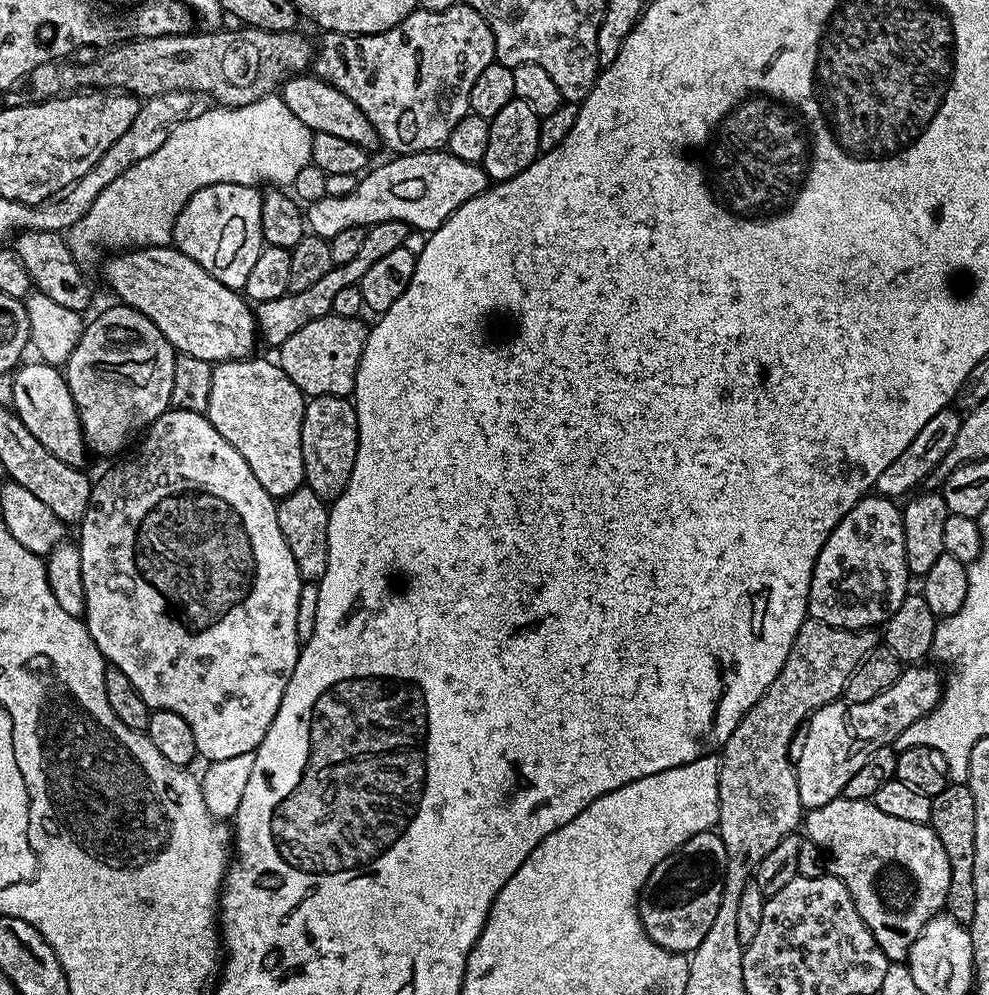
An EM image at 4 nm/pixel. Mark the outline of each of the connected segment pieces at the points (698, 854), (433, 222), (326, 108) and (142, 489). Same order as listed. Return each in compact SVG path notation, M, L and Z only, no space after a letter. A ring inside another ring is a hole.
M719 831L694 834L674 854L670 854L650 874L640 892L640 921L646 934L658 946L671 952L692 953L706 938L726 882L726 846Z
M447 150L410 152L397 155L359 177L355 190L344 197L325 196L322 235L330 241L334 234L351 228L367 229L378 222L406 222L409 229L431 234L452 217L454 210L489 187L488 175L480 164L462 162Z
M315 74L291 76L289 80L283 81L282 95L286 106L294 110L297 122L304 124L305 129L313 134L335 134L338 138L346 138L346 142L354 142L354 146L369 150L381 143L380 135L376 133L374 126L370 126L370 118L366 118L366 114L362 114L362 110L358 110L358 106L354 106L354 102L346 98L342 90L327 84Z
M172 408L161 414L153 424L148 425L146 435L139 441L139 444L140 449L129 460L114 465L100 481L97 479L93 483L90 504L83 520L78 525L78 531L80 531L78 547L82 558L82 586L86 598L82 619L88 626L90 638L94 638L94 642L98 646L100 653L103 654L105 661L111 667L122 670L122 674L126 674L126 678L130 678L134 690L138 690L138 694L142 694L142 702L146 702L149 709L170 710L174 714L182 714L182 718L186 718L186 726L190 726L190 730L194 730L196 751L201 757L205 756L205 761L211 762L222 758L235 758L237 754L255 752L257 746L262 742L262 738L266 738L266 734L270 730L270 722L274 722L274 714L278 714L278 706L282 706L282 694L286 694L286 682L290 682L290 674L294 674L294 666L298 662L302 647L302 641L296 633L296 627L298 626L298 594L300 593L302 581L298 574L298 566L294 566L294 554L290 554L290 546L286 546L286 538L278 526L277 501L270 494L266 494L266 490L262 490L262 482L258 482L258 478L254 478L254 470L250 470L250 466L246 466L246 458L242 458L242 454L238 454L238 450L234 450L234 446L230 442L226 442L226 438L222 438L222 434L218 434L218 430L214 430L214 426L203 412Z

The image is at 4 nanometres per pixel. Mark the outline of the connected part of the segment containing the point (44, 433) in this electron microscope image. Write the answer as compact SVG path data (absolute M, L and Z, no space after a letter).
M24 362L15 369L11 377L10 407L22 426L26 426L26 430L30 430L30 434L34 434L34 438L38 438L38 442L42 442L42 446L46 446L46 450L54 454L54 458L62 458L62 462L83 469L84 452L86 453L84 431L80 429L80 415L68 389L67 375L54 365L35 363Z

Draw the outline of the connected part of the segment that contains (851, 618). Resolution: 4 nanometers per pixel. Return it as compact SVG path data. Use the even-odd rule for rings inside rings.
M879 494L865 496L845 514L842 522L838 522L836 529L828 535L812 571L812 581L808 587L808 616L811 619L826 626L849 628L851 632L859 632L862 628L883 626L890 614L894 614L894 610L902 606L902 602L910 595L903 517L901 505L895 499Z

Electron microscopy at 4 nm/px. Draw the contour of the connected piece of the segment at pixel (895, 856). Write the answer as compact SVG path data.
M837 798L826 802L826 806L811 809L803 817L802 828L807 839L812 840L826 857L826 868L831 875L839 878L850 890L862 922L874 934L874 942L886 954L889 962L904 962L908 959L910 946L922 934L926 922L941 915L946 902L946 890L950 890L950 862L938 834L928 824L902 822L902 818L890 818L882 814L871 800L845 800Z

